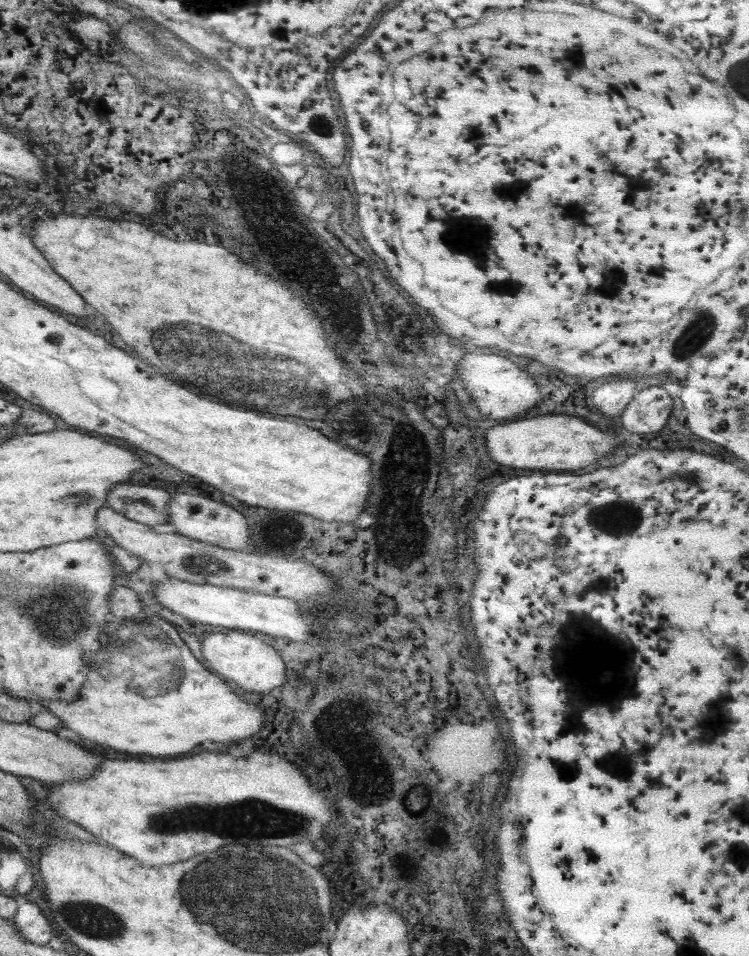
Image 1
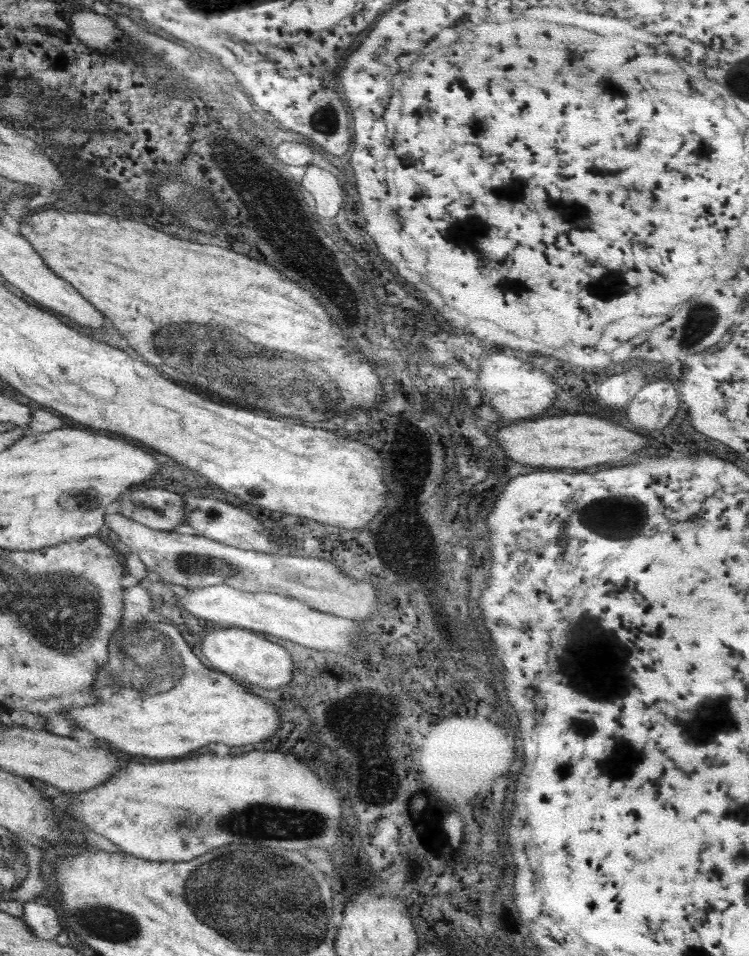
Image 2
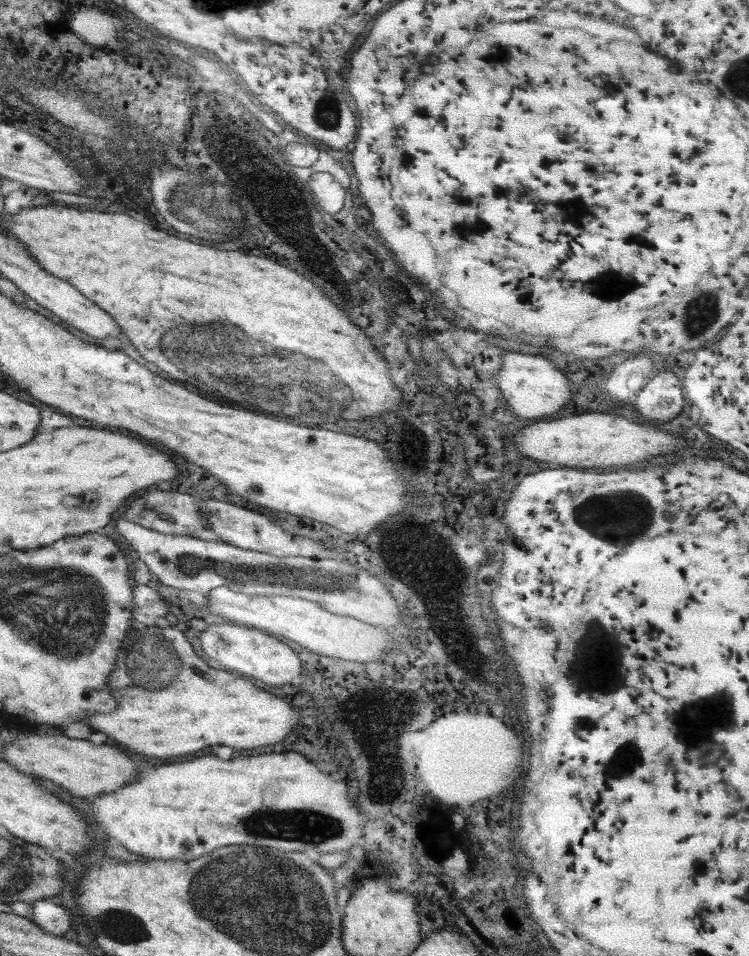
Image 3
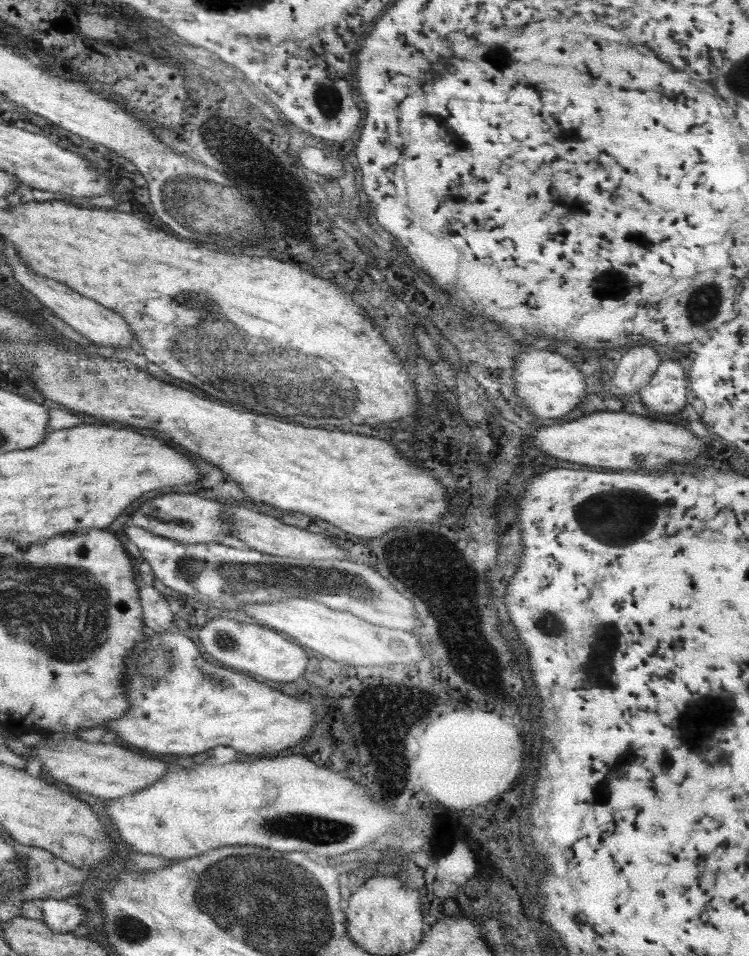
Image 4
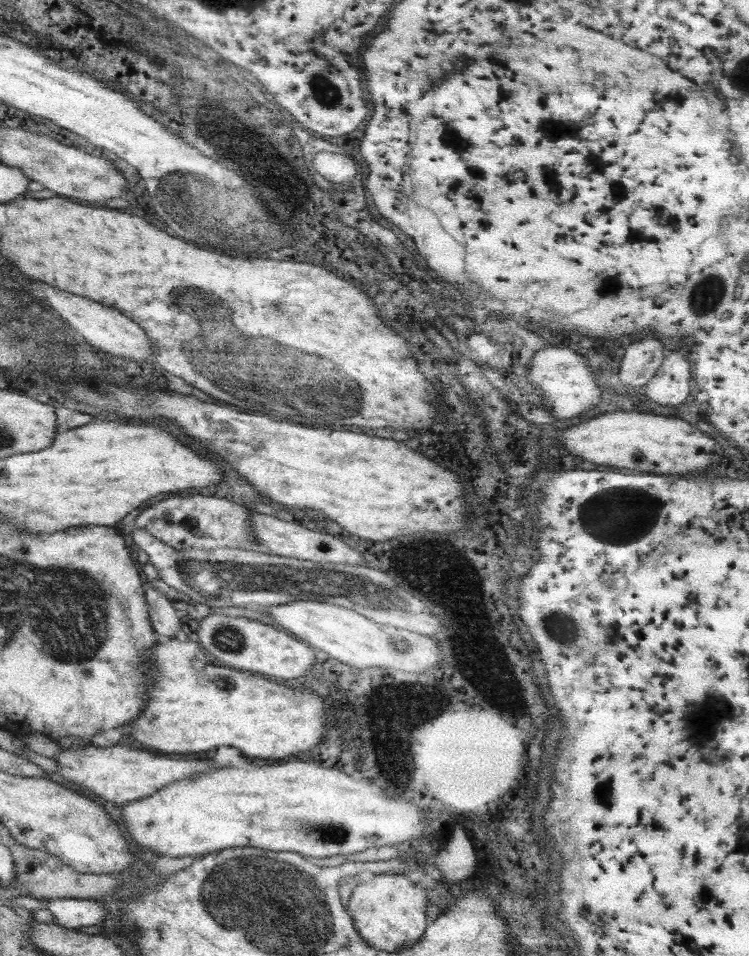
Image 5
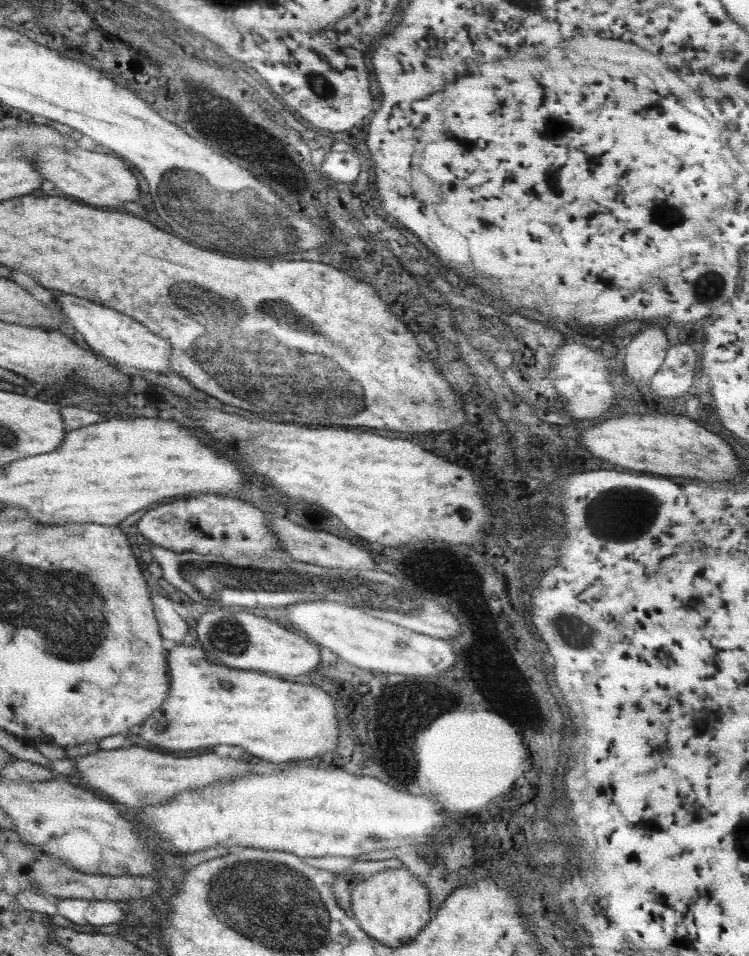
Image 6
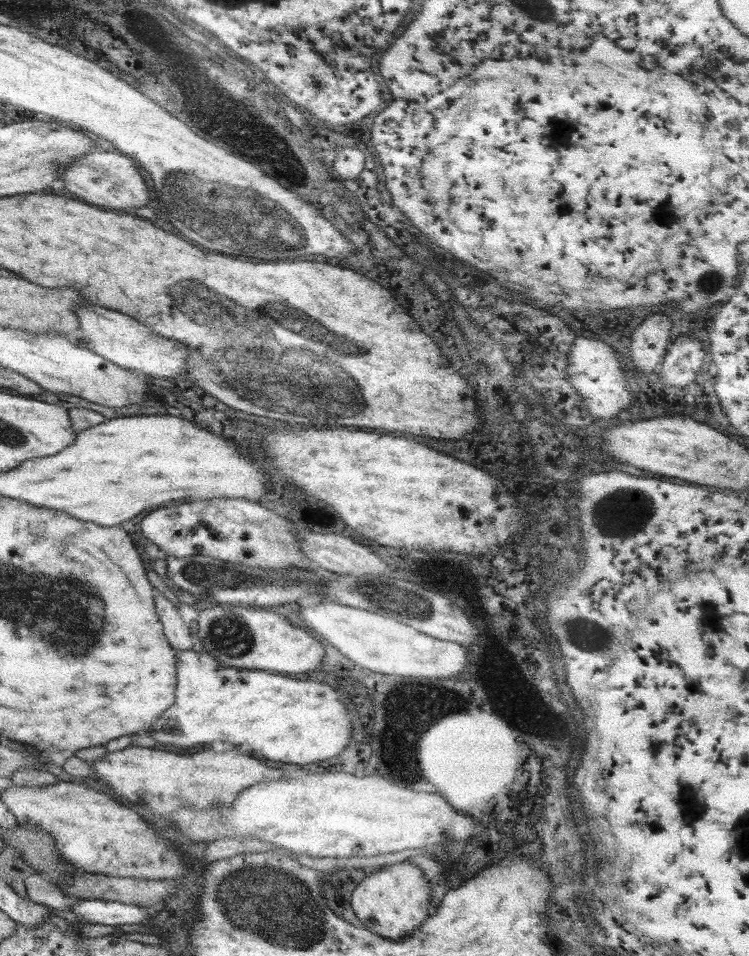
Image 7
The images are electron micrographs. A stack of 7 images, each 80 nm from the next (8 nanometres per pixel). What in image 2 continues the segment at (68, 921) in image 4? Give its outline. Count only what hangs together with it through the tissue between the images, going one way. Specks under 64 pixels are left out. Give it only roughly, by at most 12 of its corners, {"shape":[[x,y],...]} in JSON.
{"shape":[[23,904],[22,920],[42,940],[63,931],[55,909]]}

